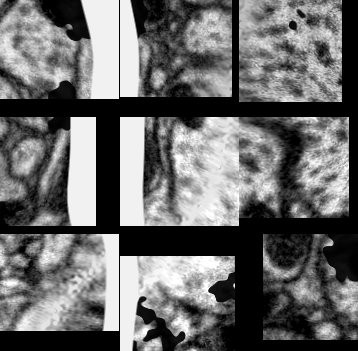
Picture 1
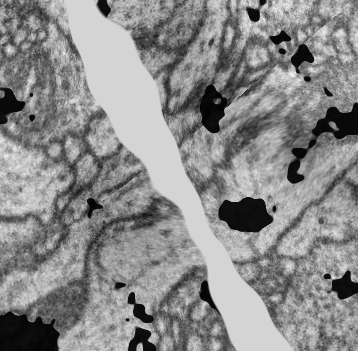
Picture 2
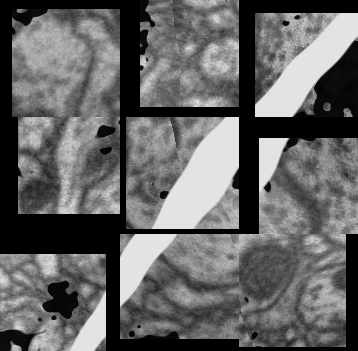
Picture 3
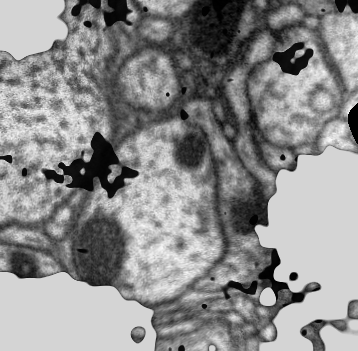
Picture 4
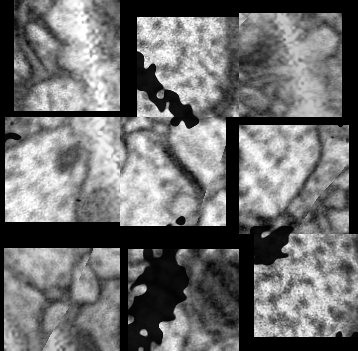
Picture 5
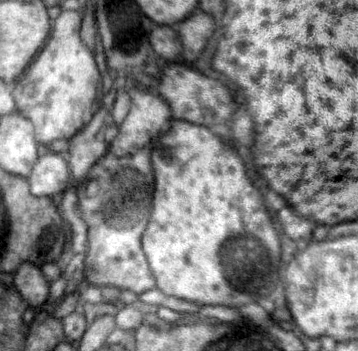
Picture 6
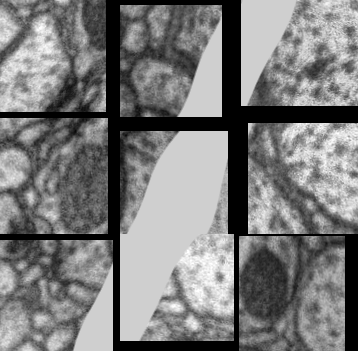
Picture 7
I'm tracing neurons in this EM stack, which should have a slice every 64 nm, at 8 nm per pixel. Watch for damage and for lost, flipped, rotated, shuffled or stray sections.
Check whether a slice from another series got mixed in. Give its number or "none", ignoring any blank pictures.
2

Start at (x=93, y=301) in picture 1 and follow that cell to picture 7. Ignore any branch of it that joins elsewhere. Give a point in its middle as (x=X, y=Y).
(x=61, y=338)

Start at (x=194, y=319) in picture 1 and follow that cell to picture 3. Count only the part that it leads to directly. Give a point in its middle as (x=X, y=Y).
(x=185, y=296)

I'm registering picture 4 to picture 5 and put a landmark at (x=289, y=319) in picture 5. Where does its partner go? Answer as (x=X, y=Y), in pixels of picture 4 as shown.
(x=50, y=82)

